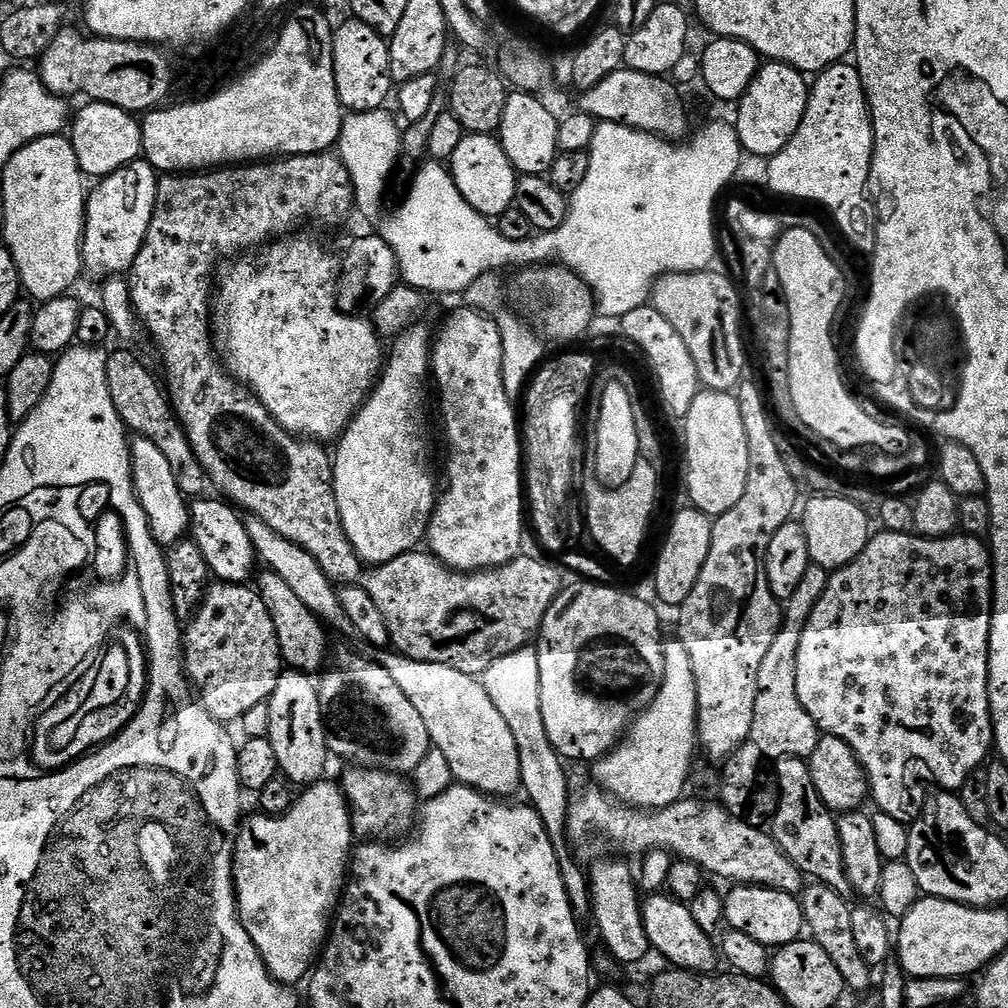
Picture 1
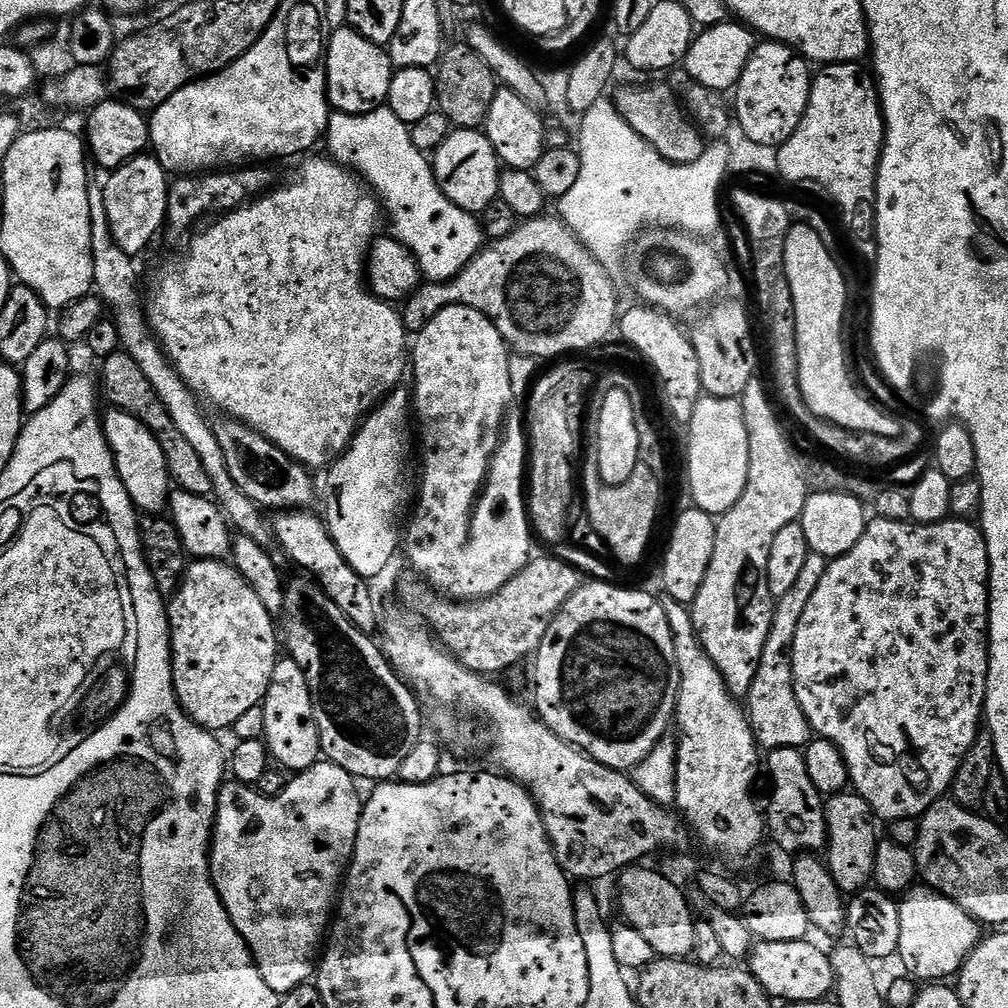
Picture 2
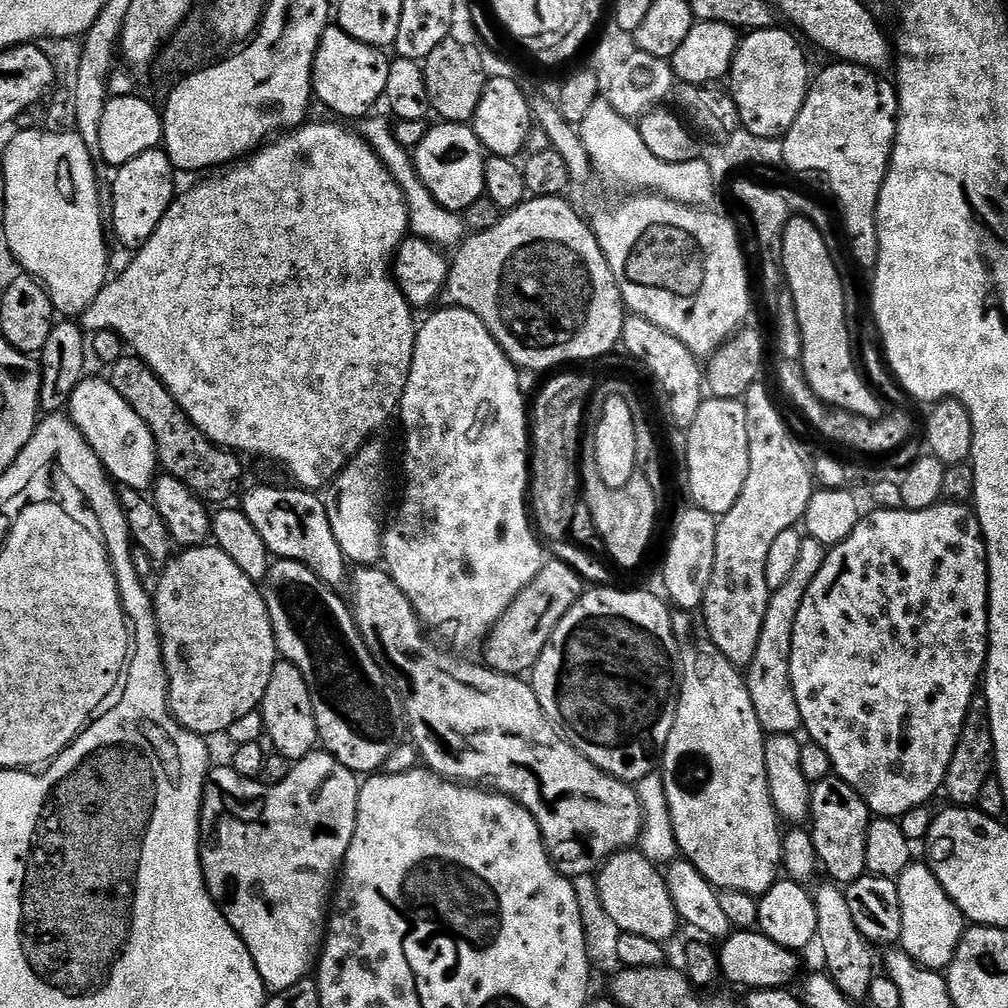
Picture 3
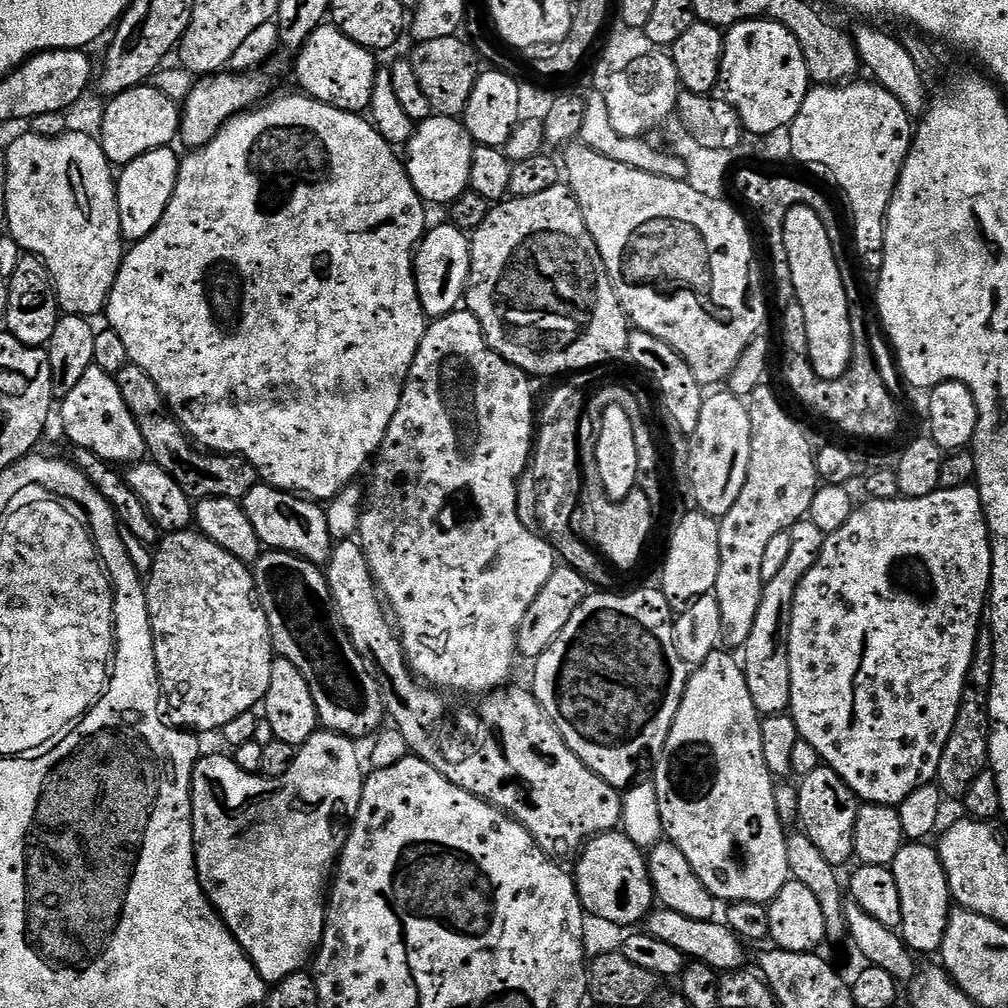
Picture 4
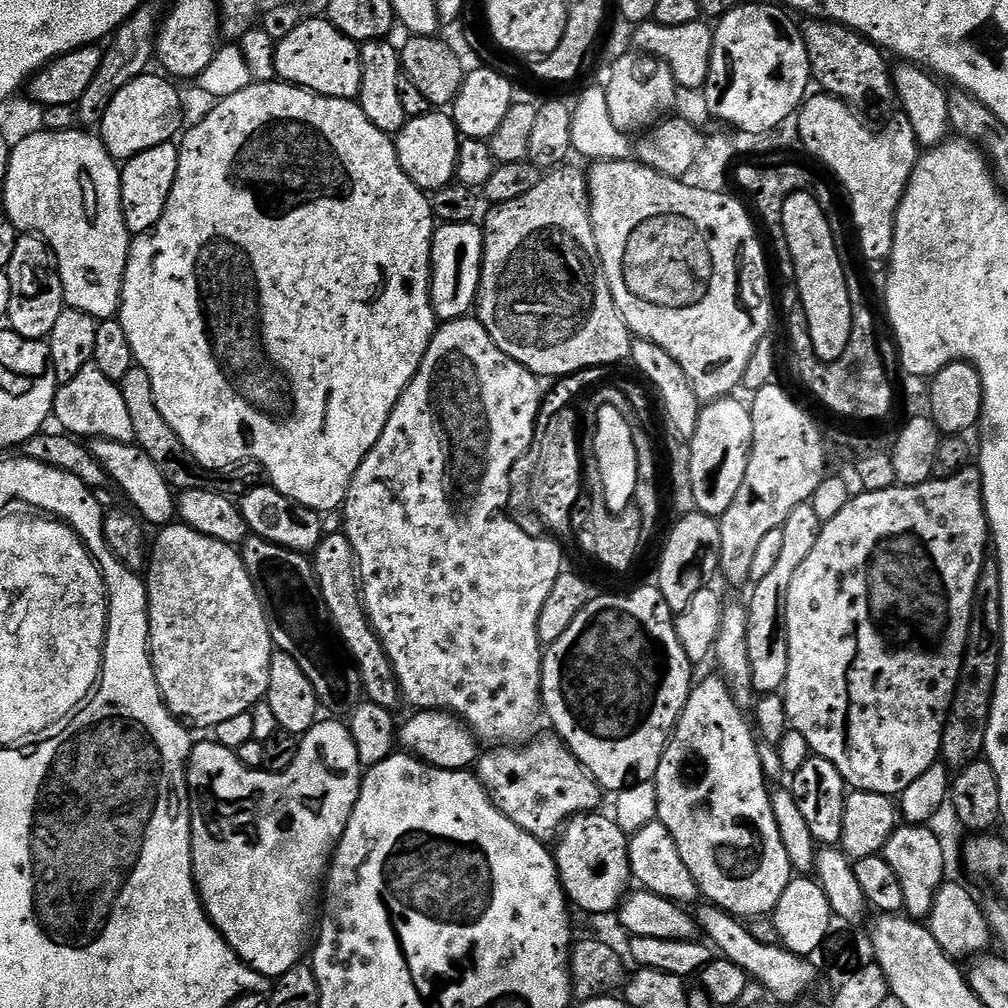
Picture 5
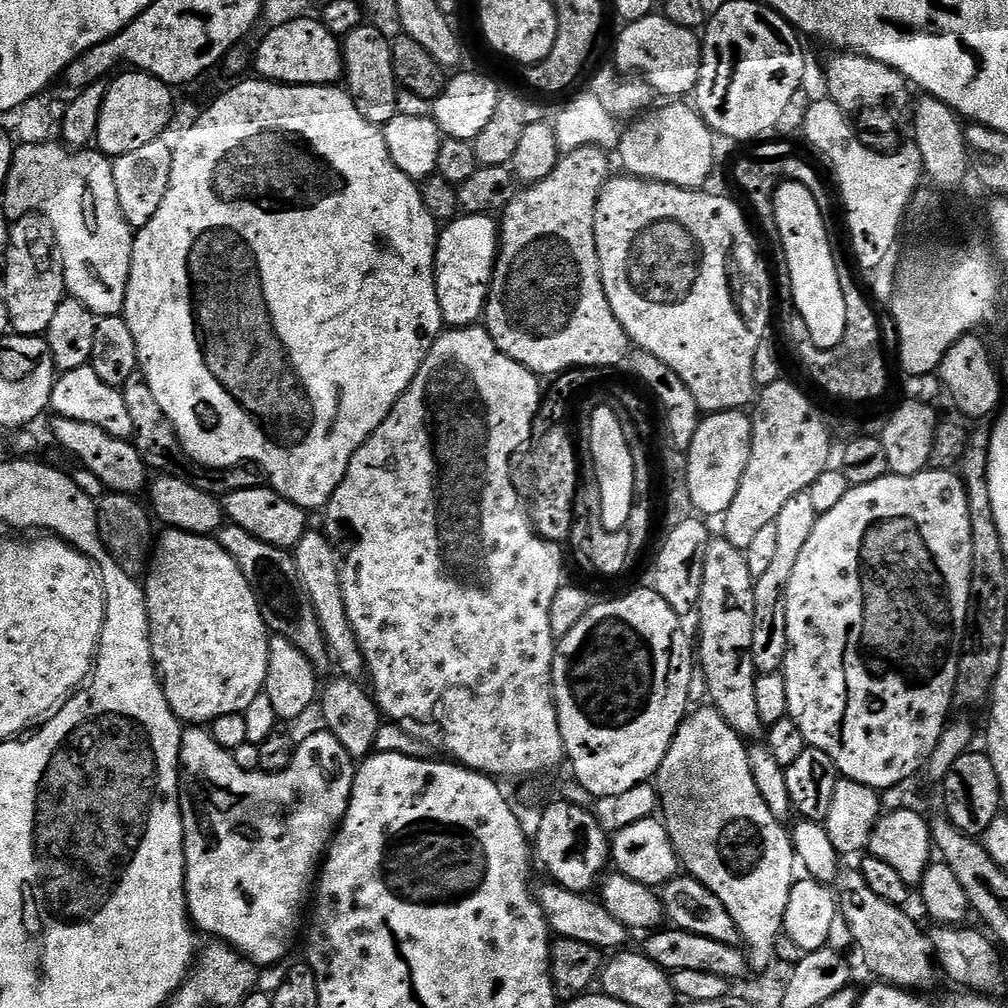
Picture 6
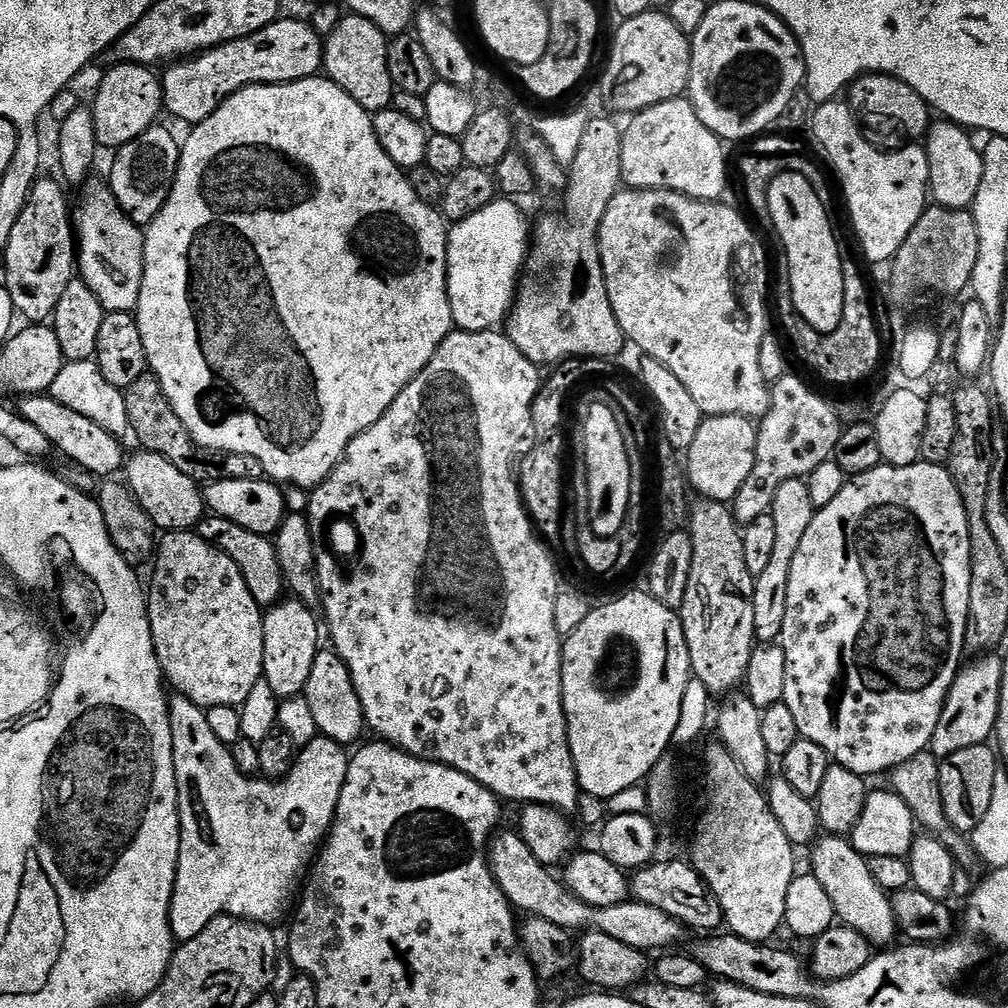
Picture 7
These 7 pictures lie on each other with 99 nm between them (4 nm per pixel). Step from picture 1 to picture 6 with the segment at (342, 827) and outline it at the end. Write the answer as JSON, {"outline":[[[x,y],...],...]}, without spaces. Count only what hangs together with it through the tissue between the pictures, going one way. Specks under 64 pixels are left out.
{"outline":[[[188,726],[180,733],[180,813],[184,823],[188,914],[192,917],[193,925],[201,933],[209,932],[217,941],[232,945],[241,956],[251,960],[257,966],[279,965],[280,959],[291,950],[292,943],[296,940],[296,931],[300,928],[300,919],[303,916],[305,919],[306,909],[309,907],[310,897],[313,895],[314,885],[318,879],[318,869],[321,867],[333,836],[336,835],[336,829],[344,821],[348,803],[352,800],[357,765],[352,756],[346,754],[346,746],[342,746],[342,742],[338,742],[338,738],[334,738],[332,732],[319,731],[299,741],[290,766],[281,772],[248,771],[238,766],[233,753],[220,746],[207,727]]]}

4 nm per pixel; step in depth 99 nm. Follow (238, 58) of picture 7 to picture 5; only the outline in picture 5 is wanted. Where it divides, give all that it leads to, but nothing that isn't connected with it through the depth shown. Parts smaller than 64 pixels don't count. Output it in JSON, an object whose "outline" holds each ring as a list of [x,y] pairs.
{"outline":[[[327,18],[303,19],[301,23],[286,34],[276,45],[276,75],[285,84],[294,84],[307,92],[317,92],[339,100],[359,101],[362,90],[361,45],[346,38]]]}

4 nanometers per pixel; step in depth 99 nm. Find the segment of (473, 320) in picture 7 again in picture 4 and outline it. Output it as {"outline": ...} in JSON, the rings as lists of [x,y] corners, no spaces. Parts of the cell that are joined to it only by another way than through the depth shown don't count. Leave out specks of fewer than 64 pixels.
{"outline":[[[444,222],[437,228],[429,227],[424,239],[416,245],[414,257],[416,285],[425,317],[448,316],[461,307],[464,292],[472,269],[472,241],[469,233],[456,228],[451,222]]]}

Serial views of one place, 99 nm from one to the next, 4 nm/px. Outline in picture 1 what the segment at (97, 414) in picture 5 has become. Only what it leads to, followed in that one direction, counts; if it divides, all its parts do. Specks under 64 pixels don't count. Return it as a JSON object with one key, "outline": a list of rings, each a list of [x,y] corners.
{"outline":[[[136,436],[131,441],[132,449],[132,481],[138,502],[142,502],[142,510],[146,510],[146,518],[154,538],[160,547],[167,550],[173,548],[179,540],[189,535],[192,523],[190,500],[178,490],[178,482],[170,471],[168,459],[162,455],[162,450],[154,446],[146,438]]]}

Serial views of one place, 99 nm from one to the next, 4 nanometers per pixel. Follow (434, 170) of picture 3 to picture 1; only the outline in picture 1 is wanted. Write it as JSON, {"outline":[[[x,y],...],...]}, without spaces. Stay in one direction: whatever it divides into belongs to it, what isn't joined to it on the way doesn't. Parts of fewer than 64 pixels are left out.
{"outline":[[[465,135],[458,150],[452,155],[450,171],[458,186],[458,194],[462,194],[462,198],[466,198],[466,202],[470,202],[470,206],[474,206],[478,214],[497,218],[514,207],[518,173],[510,158],[506,158],[506,150],[502,150],[495,135]]]}

